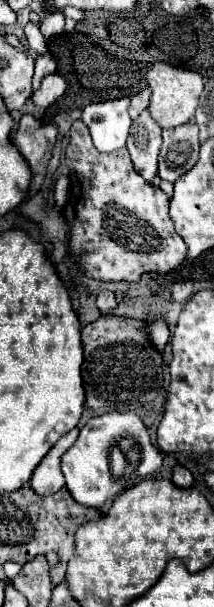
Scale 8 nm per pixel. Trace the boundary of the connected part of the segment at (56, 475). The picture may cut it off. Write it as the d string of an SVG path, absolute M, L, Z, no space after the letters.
M77 428L67 432L53 446L53 450L49 450L45 460L41 460L39 468L33 472L33 478L31 478L29 484L39 496L51 496L51 494L55 494L57 490L61 490L65 486L63 472L61 472L61 456L73 446L73 442L77 440L77 434L79 434Z

